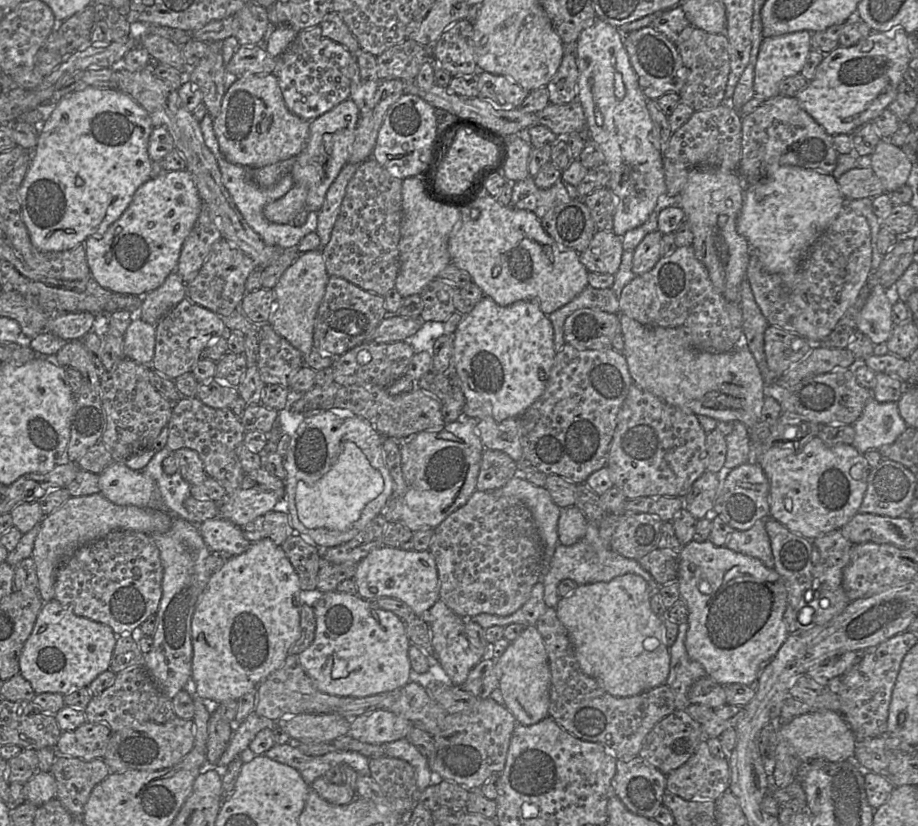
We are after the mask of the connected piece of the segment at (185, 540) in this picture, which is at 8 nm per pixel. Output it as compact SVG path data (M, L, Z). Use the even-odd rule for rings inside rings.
M173 516L172 526L166 533L151 536L160 550L163 580L153 648L144 654L144 665L162 694L172 699L192 679L192 618L212 574L206 564L212 551L197 526L180 517Z

